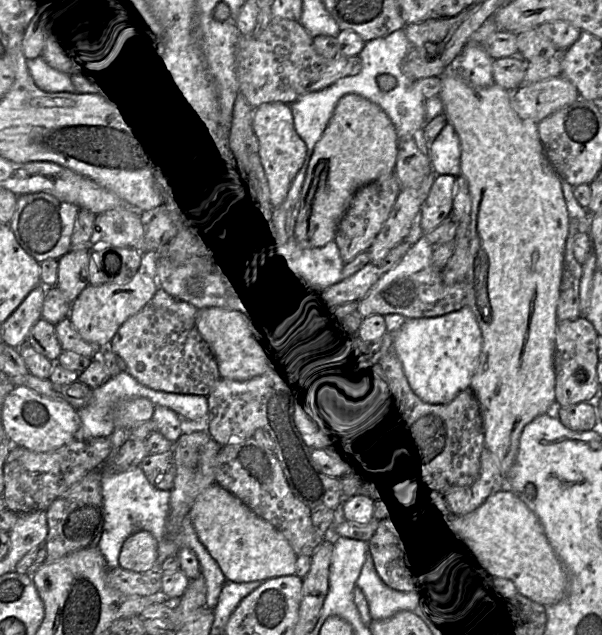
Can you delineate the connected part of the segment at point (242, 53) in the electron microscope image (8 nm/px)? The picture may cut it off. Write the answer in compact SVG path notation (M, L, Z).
M272 18L259 37L240 36L236 52L236 77L239 91L252 108L265 103L291 104L300 97L320 91L341 78L357 75L361 69L361 60L358 56L338 55L328 59L319 55L313 47L313 38L300 22L285 18Z

